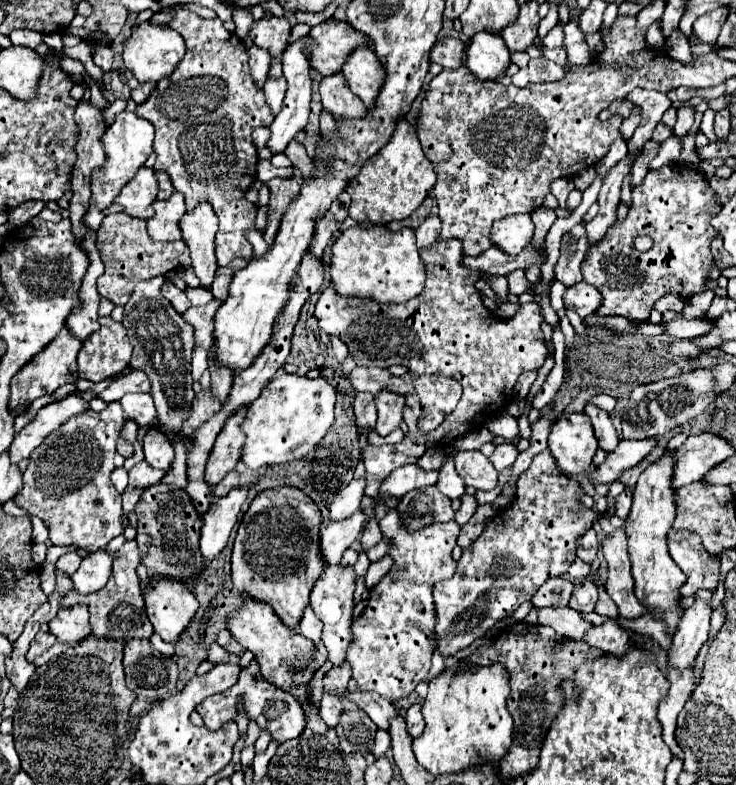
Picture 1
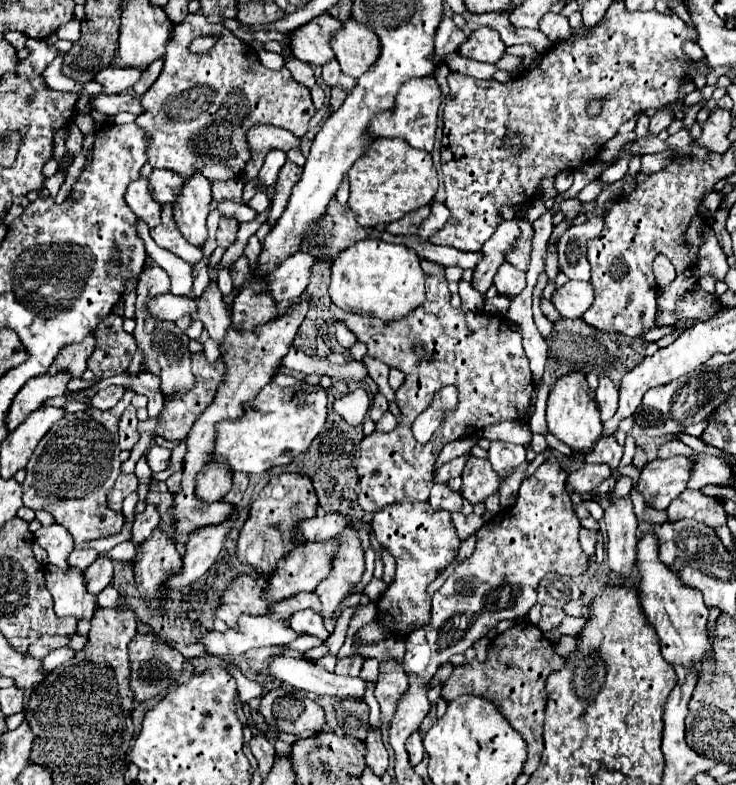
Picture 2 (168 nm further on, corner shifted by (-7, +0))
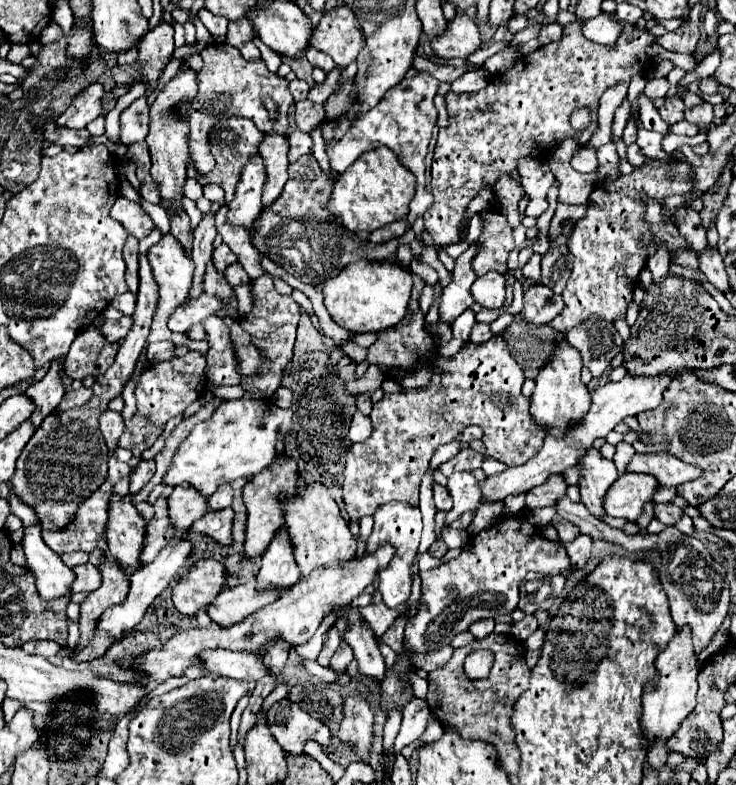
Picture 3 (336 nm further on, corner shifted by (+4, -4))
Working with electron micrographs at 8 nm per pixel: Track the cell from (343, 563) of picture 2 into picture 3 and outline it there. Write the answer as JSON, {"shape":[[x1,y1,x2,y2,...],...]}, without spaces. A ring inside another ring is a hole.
{"shape":[[310,484,298,490,294,496,286,496,284,500,284,526,294,544,296,564,302,576,310,576,312,570,328,564,328,562,350,562,356,558,356,538,352,536,348,522,340,516,340,508,330,496,330,492,322,484]]}

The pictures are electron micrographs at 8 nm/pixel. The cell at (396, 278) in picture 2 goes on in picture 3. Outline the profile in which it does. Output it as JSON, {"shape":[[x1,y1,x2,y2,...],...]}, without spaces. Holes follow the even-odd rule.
{"shape":[[354,262,354,266,346,266,340,270,336,278,324,282,324,304,334,318,336,324,346,328,348,332,380,332,396,326,404,314,412,292,410,272,398,264,390,266,390,262]]}

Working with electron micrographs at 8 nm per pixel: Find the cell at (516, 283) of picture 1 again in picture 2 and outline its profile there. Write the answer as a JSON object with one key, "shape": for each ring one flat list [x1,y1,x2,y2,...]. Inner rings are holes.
{"shape":[[503,264,499,266,495,278,493,278,493,286,497,288,499,294,505,296,519,296,525,288,525,272,517,270,515,266]]}

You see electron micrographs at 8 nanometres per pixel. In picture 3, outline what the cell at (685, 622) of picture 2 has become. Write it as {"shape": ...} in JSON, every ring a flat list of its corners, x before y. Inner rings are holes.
{"shape":[[684,626,674,634,674,638,668,642,668,646,658,654,656,658,656,670,660,674,660,682,656,688,646,686,646,692,642,694,642,730,648,734,648,740,654,738,670,738,674,730,678,730,680,722,694,710,696,706,696,692,698,692,698,660,694,656,694,644,690,626]]}

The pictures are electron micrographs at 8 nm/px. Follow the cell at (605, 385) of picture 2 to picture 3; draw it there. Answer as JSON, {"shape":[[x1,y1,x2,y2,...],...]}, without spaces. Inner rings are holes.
{"shape":[[594,316,584,324,572,328,566,340,580,352,582,364,592,372,594,380,604,374,612,358,622,350,624,342,612,322]]}

